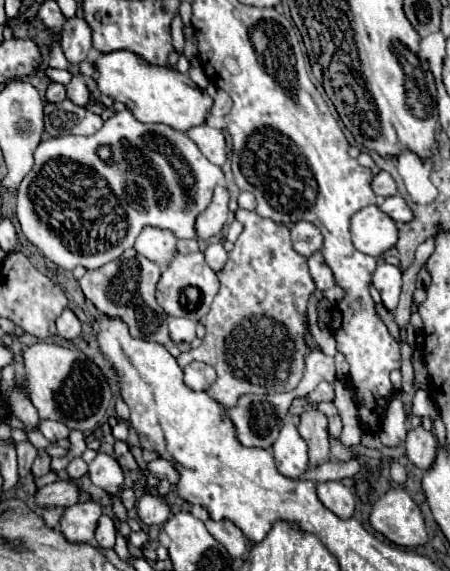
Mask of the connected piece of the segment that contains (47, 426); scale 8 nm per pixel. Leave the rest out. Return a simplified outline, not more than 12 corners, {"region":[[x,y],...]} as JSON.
{"region":[[41,421],[39,431],[49,441],[69,437],[61,421]]}

